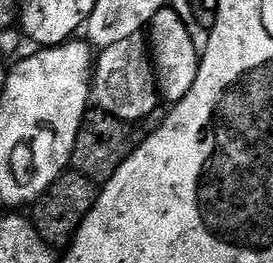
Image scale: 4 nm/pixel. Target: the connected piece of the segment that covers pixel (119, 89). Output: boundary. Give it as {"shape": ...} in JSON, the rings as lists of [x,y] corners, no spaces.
{"shape":[[[143,34],[126,37],[99,52],[94,63],[94,87],[104,94],[103,106],[108,114],[125,121],[140,119],[143,115],[150,114],[156,106],[161,106],[156,72],[150,62]]]}

